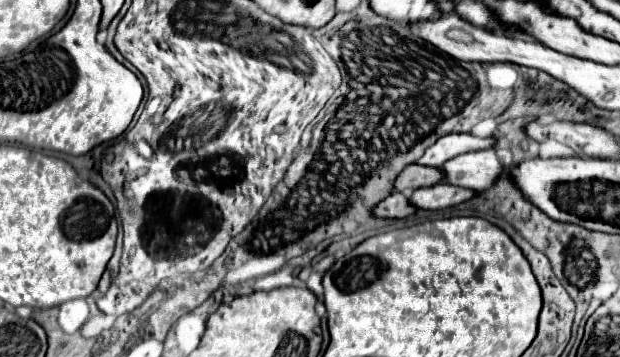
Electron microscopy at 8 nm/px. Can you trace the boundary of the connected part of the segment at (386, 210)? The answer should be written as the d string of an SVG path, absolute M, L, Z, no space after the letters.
M395 192L371 208L371 214L375 218L405 218L413 212L415 208L407 202L407 196L395 194Z

